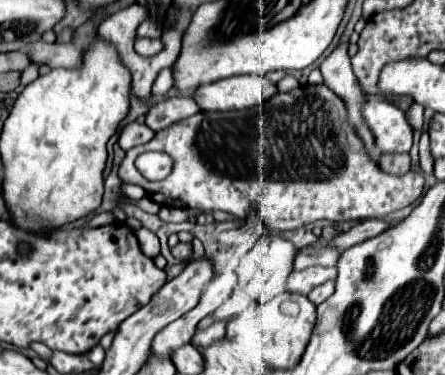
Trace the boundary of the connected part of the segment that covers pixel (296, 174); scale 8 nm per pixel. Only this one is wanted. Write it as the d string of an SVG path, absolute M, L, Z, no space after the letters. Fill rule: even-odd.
M325 83L301 85L287 93L275 93L269 101L243 111L199 111L185 121L157 131L147 145L129 149L119 167L119 177L123 183L141 185L147 193L153 191L151 199L167 207L195 207L205 211L217 209L243 219L241 209L249 209L249 205L259 201L259 213L271 231L297 229L321 219L341 223L385 217L393 211L413 205L425 187L423 173L409 171L405 175L391 175L381 171L381 167L367 155L363 141L349 123L345 101L335 95ZM145 151L163 151L173 159L173 169L163 181L151 183L137 171L135 159Z

